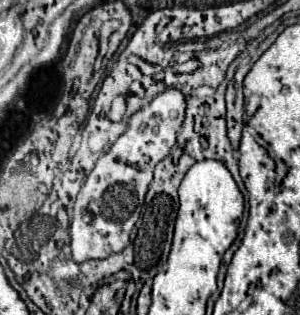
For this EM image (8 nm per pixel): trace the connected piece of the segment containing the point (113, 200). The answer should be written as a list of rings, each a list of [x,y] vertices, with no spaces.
[[[167,89],[159,93],[149,105],[145,105],[131,117],[127,131],[95,163],[93,171],[89,173],[77,195],[73,219],[69,225],[75,263],[87,259],[105,259],[123,251],[129,245],[129,235],[141,215],[145,193],[153,179],[153,169],[163,157],[167,157],[171,147],[175,145],[183,117],[185,95],[177,89]]]

